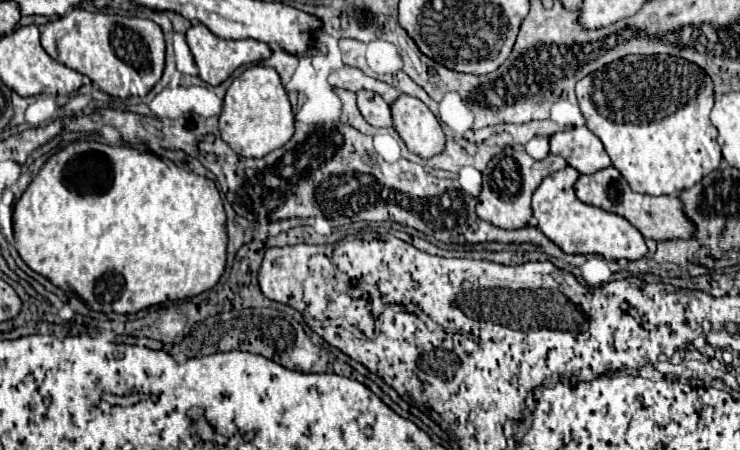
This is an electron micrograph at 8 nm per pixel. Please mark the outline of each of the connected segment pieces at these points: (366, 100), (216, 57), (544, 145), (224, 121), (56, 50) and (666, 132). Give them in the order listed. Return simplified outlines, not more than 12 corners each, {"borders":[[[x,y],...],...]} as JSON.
{"borders":[[[373,91],[357,93],[357,107],[373,127],[391,127],[391,109]],[[187,31],[199,77],[221,85],[237,67],[271,55],[257,39],[227,41]],[[541,137],[531,139],[525,151],[543,159],[549,155],[549,141]],[[273,67],[233,79],[219,115],[223,141],[265,157],[295,133]],[[85,9],[49,21],[43,49],[101,91],[143,97],[165,39],[141,17]],[[627,55],[577,83],[587,127],[637,193],[721,163],[713,81]]]}

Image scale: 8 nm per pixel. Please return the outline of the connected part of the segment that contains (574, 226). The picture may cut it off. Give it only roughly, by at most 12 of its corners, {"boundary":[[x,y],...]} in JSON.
{"boundary":[[579,171],[533,193],[539,229],[565,253],[643,259],[627,219],[581,203]]}

